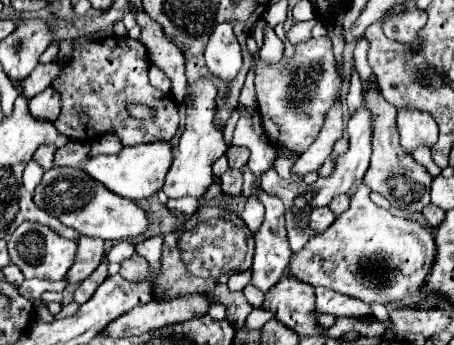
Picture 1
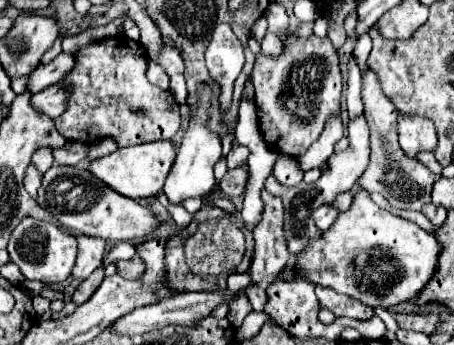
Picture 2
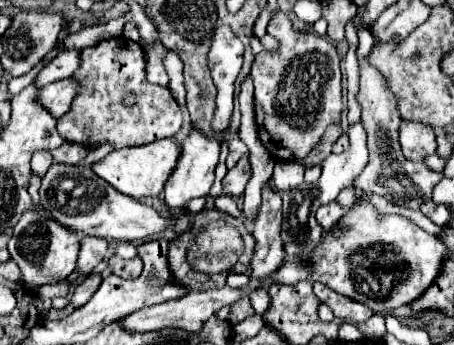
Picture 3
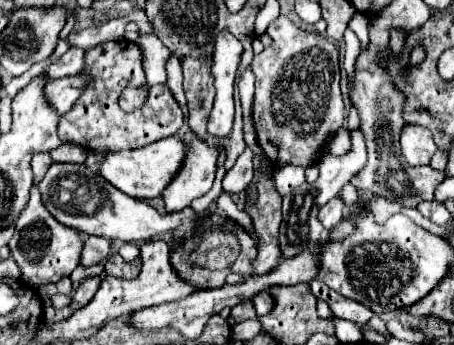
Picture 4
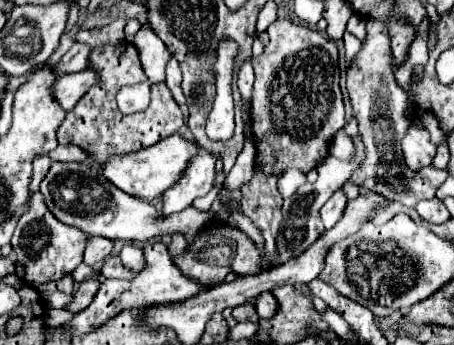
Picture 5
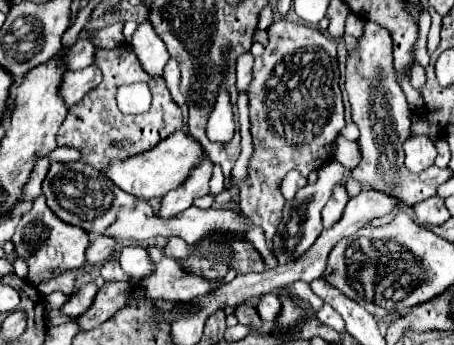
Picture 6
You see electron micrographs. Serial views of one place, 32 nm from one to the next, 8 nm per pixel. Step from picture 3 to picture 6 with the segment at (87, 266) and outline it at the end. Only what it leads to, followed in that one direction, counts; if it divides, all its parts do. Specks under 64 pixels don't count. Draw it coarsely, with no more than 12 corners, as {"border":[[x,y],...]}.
{"border":[[98,236],[88,248],[88,262],[104,262],[116,240]]}

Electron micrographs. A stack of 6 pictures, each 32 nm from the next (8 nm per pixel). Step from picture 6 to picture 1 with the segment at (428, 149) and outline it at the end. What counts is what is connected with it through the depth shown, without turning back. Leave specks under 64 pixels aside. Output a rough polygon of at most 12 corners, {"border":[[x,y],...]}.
{"border":[[398,110],[404,152],[432,148],[438,128],[426,112]]}

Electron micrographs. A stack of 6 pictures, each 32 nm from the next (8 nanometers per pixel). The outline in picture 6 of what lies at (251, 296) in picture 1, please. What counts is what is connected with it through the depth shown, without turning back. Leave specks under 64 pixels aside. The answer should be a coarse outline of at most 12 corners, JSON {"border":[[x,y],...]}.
{"border":[[264,294],[256,306],[264,322],[280,316],[282,302],[276,294]]}

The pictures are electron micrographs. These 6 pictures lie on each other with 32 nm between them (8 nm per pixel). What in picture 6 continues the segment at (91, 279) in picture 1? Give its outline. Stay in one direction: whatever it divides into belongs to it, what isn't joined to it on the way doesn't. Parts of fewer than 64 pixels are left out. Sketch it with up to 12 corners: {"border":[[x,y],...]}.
{"border":[[84,284],[60,308],[64,316],[78,318],[94,302],[96,286]]}

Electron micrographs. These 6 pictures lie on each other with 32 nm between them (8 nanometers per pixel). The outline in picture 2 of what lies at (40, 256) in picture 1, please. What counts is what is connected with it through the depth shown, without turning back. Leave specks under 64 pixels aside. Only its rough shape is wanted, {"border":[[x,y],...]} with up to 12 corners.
{"border":[[26,216],[8,242],[26,280],[64,282],[78,238]]}

